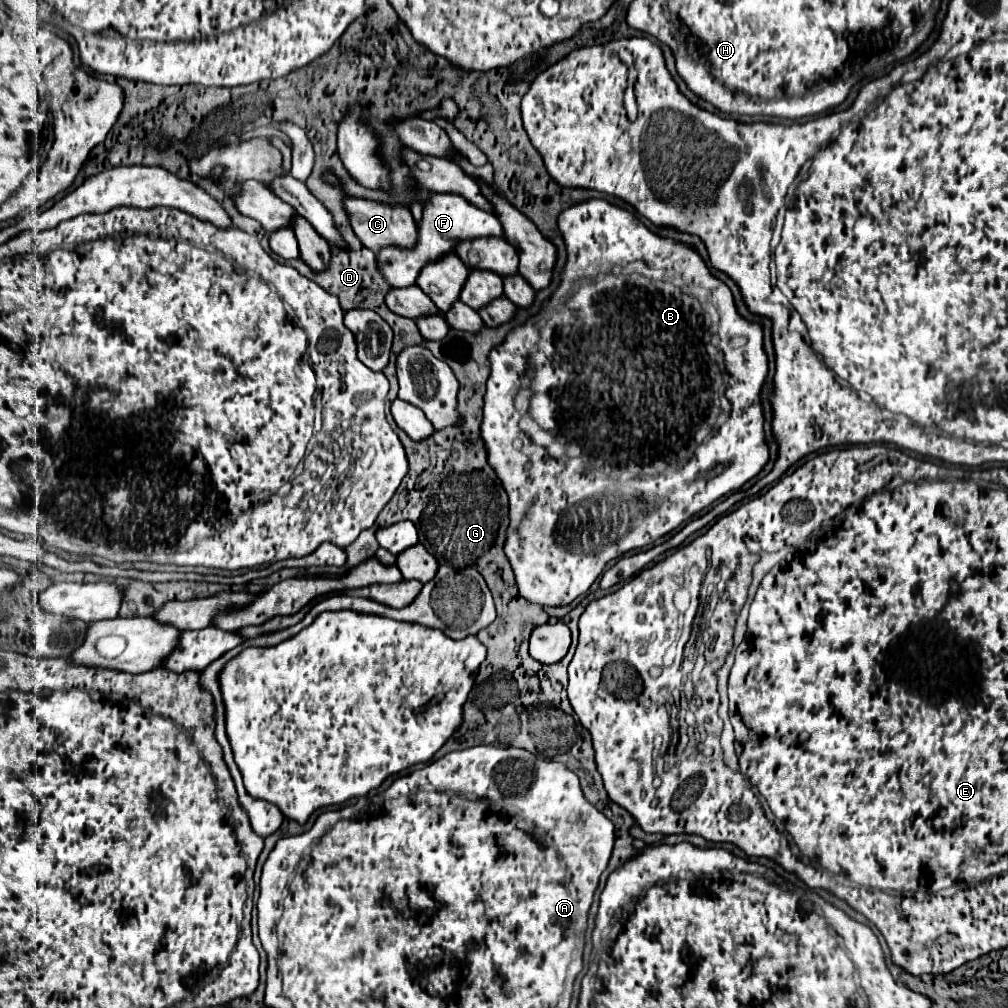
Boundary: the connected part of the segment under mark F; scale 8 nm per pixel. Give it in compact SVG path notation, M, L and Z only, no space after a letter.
M428 192L428 198L424 202L424 212L418 228L418 240L412 248L400 248L400 246L384 246L376 254L376 266L384 280L388 284L400 288L416 284L416 272L428 264L428 260L436 260L436 256L442 256L444 252L452 252L460 240L468 238L480 238L480 236L502 236L502 226L498 218L486 210L480 210L478 206L470 204L466 198L456 194L438 194Z

